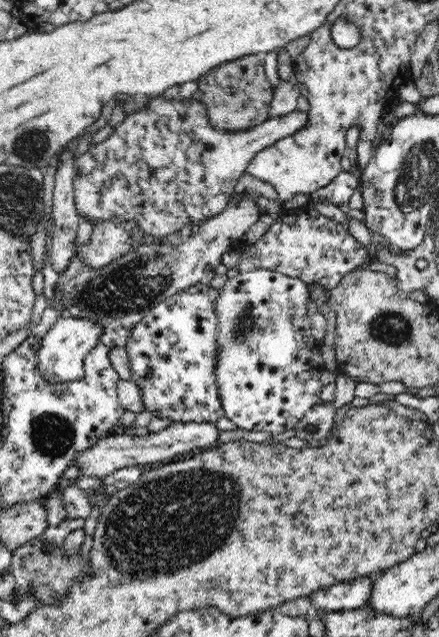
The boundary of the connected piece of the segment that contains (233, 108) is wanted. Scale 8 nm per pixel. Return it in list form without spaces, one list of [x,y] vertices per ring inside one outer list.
[[[249,55],[225,62],[197,79],[198,90],[191,96],[201,100],[208,109],[212,126],[218,130],[246,130],[270,118],[270,107],[275,95],[264,73],[261,55]]]

